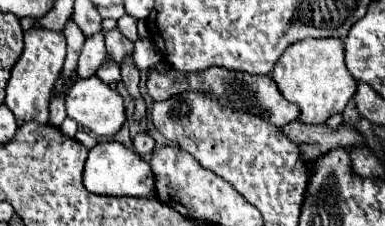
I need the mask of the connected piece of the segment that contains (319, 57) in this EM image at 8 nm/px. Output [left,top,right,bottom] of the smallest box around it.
[271,39,355,125]

